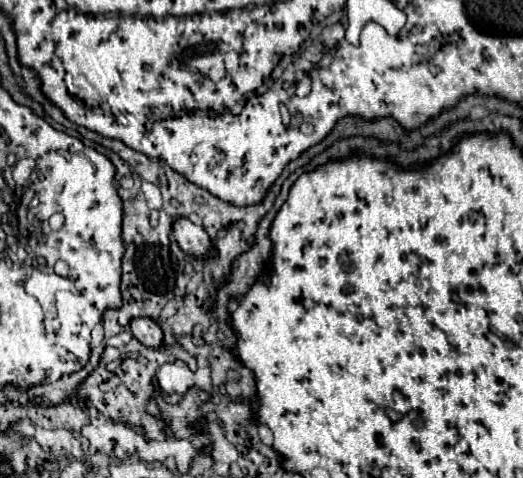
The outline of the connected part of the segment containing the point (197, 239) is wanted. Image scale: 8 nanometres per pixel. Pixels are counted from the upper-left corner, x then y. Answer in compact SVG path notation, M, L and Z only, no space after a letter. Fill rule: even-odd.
M175 218L171 234L187 254L207 256L207 254L215 252L203 226L193 224L189 218Z

